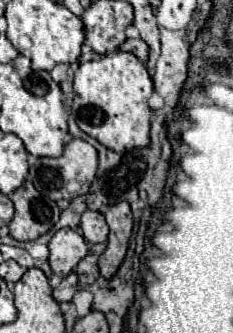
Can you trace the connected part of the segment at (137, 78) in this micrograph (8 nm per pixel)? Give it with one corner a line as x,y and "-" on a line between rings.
107,53
97,61
81,63
75,71
71,113
89,137
113,151
129,151
149,147
149,119
151,109
147,99
153,95
153,81
147,67
133,53

